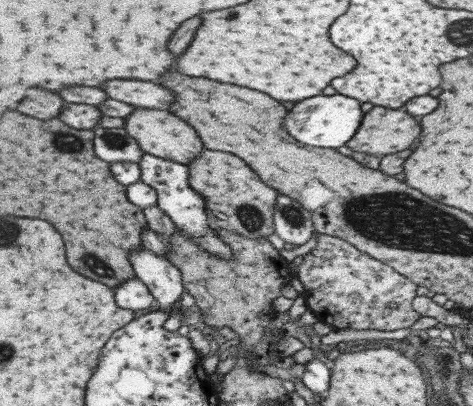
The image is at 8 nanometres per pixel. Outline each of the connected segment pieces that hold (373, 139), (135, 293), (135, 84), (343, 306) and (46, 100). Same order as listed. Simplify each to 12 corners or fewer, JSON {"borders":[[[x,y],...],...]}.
{"borders":[[[372,108],[347,142],[374,156],[406,150],[420,134],[402,110]],[[138,277],[118,285],[116,304],[136,314],[156,306]],[[108,80],[102,90],[140,108],[169,110],[174,94],[144,80]],[[319,233],[296,275],[312,319],[408,329],[418,288]],[[30,88],[18,112],[48,120],[64,100],[54,92]]]}

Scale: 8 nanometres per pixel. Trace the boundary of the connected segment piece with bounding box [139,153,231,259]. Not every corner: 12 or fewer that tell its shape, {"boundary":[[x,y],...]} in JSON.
{"boundary":[[142,155],[141,181],[176,228],[229,259],[188,167]]}

